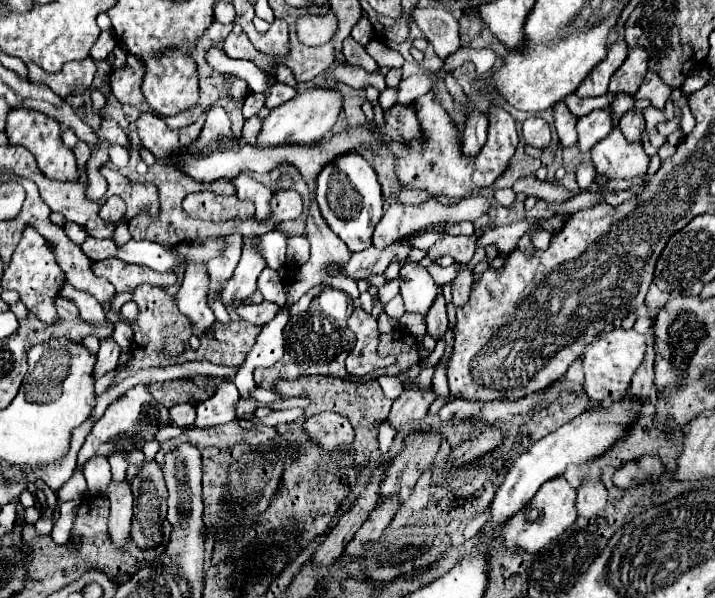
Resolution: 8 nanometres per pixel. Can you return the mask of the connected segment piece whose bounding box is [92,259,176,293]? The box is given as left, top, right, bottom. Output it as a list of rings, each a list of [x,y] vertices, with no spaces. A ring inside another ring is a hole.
[[[104,259],[104,261],[96,261],[92,263],[92,269],[96,275],[106,277],[108,281],[112,281],[112,285],[120,291],[134,291],[140,283],[162,283],[162,285],[174,285],[176,283],[176,275],[174,273],[156,273],[150,267],[144,265],[132,265],[132,263],[124,263],[120,259]]]

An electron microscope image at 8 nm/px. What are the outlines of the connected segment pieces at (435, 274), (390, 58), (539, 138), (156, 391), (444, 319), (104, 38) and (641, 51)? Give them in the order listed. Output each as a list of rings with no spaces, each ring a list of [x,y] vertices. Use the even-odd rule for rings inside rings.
[[[432,263],[428,267],[428,271],[430,275],[434,278],[434,281],[439,285],[443,286],[446,283],[449,283],[456,277],[456,273],[460,267],[459,263],[454,263],[453,265],[450,265],[448,267],[442,268],[435,263]]]
[[[380,45],[380,49],[368,47],[366,51],[372,55],[372,59],[378,63],[378,67],[388,67],[390,69],[390,67],[402,67],[402,63],[404,63],[402,55],[394,49],[388,49],[386,45],[384,47]]]
[[[528,117],[522,125],[522,133],[524,133],[524,141],[528,145],[534,145],[534,147],[546,147],[552,139],[552,133],[550,133],[550,125],[542,119],[542,117]]]
[[[188,377],[174,379],[174,381],[164,381],[164,383],[154,383],[154,385],[148,387],[148,391],[164,407],[172,407],[176,403],[192,403],[196,399],[198,401],[206,401],[206,399],[210,399],[216,393],[214,389],[198,387]]]
[[[442,287],[438,289],[438,295],[436,295],[430,311],[426,313],[426,325],[428,325],[428,333],[432,333],[436,339],[448,327],[448,315],[446,315],[446,303],[444,303],[444,295],[442,295]]]
[[[112,29],[102,31],[100,37],[98,37],[98,41],[92,45],[90,56],[95,60],[105,60],[112,53],[114,45],[116,45],[116,39],[114,39]]]
[[[634,47],[628,51],[628,59],[618,67],[618,71],[612,75],[610,81],[610,93],[630,93],[634,95],[644,81],[646,69],[648,69],[648,51],[644,47]]]

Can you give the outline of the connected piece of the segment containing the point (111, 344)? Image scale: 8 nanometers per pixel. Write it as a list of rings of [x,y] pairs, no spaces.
[[[106,337],[100,341],[100,351],[98,351],[98,363],[96,363],[96,377],[102,377],[110,369],[118,365],[118,355],[120,355],[120,345],[116,343],[114,337]]]

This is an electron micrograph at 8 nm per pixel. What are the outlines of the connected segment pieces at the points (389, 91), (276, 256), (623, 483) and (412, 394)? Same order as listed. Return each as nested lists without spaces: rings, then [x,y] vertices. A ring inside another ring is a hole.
[[[387,88],[380,93],[379,103],[383,111],[387,111],[396,104],[397,100],[397,90],[396,88]]]
[[[274,229],[266,235],[260,235],[260,249],[270,269],[280,269],[284,265],[284,253],[286,253],[286,233]]]
[[[644,455],[640,461],[632,461],[616,469],[614,473],[614,483],[616,487],[630,489],[636,483],[650,483],[658,481],[662,475],[662,463],[654,455]]]
[[[406,387],[392,405],[392,411],[390,411],[392,425],[396,429],[400,429],[402,423],[408,423],[408,421],[420,423],[426,417],[428,407],[432,405],[434,399],[436,399],[436,395],[432,389],[420,391],[418,387]]]

